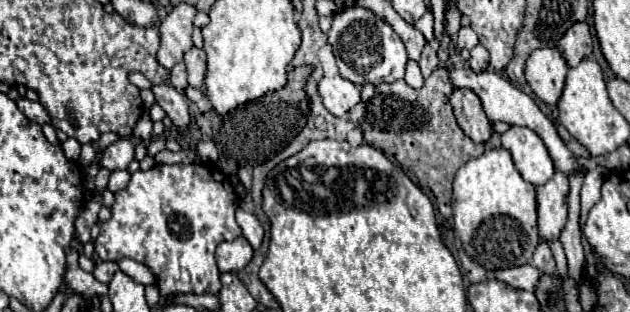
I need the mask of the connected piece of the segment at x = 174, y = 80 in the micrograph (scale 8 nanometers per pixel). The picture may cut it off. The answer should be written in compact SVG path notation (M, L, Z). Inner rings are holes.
M177 63L173 69L171 69L171 85L177 89L177 91L183 91L187 87L187 69L183 63Z

